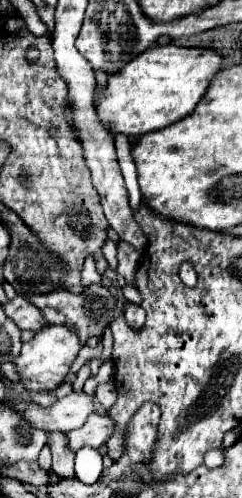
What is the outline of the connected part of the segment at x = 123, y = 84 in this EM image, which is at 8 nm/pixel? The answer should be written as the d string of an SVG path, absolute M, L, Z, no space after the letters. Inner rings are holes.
M177 45L149 47L129 61L125 69L109 75L105 89L95 87L95 113L113 137L137 137L163 129L195 109L211 79L221 69L221 61L223 57L211 49L187 49Z

